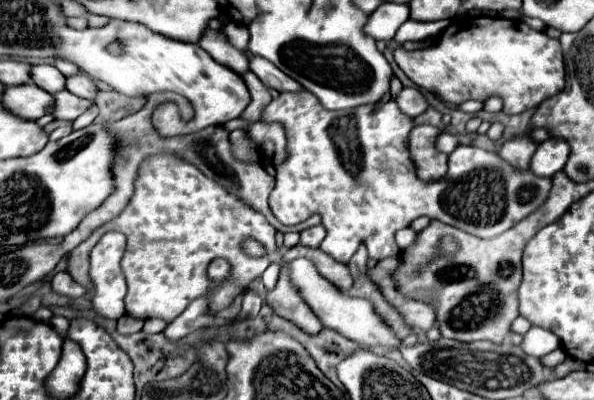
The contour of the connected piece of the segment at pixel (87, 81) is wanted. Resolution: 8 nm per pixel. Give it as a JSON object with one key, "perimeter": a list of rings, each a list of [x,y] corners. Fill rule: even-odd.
{"perimeter":[[[84,72],[68,78],[68,80],[66,80],[66,90],[68,90],[70,94],[76,94],[78,98],[88,98],[88,100],[92,100],[92,98],[96,96],[94,80],[92,80],[88,74],[84,74]]]}

